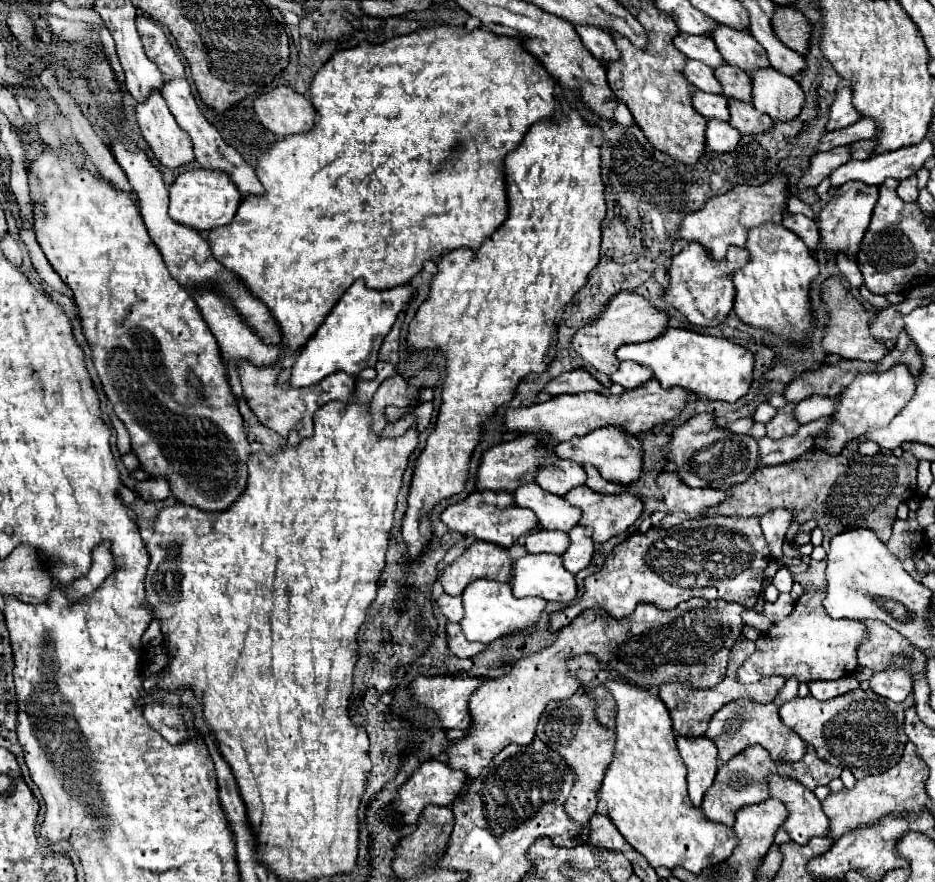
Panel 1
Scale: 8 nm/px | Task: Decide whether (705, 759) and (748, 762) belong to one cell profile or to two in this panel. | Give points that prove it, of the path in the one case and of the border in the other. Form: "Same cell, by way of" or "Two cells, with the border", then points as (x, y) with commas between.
Two cells, with the border (700, 808), (705, 793), (709, 790), (709, 787), (712, 787), (713, 781), (715, 780), (719, 763)

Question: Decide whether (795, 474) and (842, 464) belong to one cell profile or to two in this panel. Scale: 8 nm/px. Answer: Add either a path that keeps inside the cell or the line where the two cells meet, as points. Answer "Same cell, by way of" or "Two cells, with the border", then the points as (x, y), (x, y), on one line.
Same cell, by way of (819, 466)

